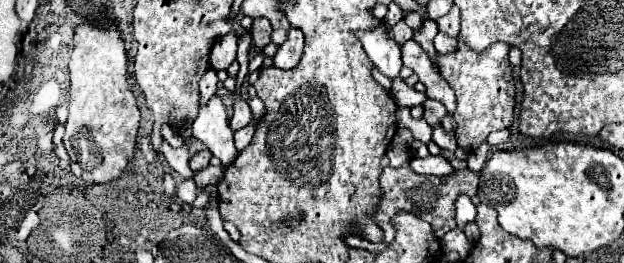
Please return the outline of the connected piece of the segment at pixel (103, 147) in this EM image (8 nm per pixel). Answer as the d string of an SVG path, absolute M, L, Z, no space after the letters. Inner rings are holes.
M80 24L74 30L74 50L70 56L70 104L68 104L68 122L64 134L64 146L70 154L70 170L78 178L88 184L106 184L124 174L130 160L136 152L136 136L140 110L136 106L136 98L128 86L126 78L128 58L124 50L124 42L120 32L114 30L114 24L96 26L96 24Z

